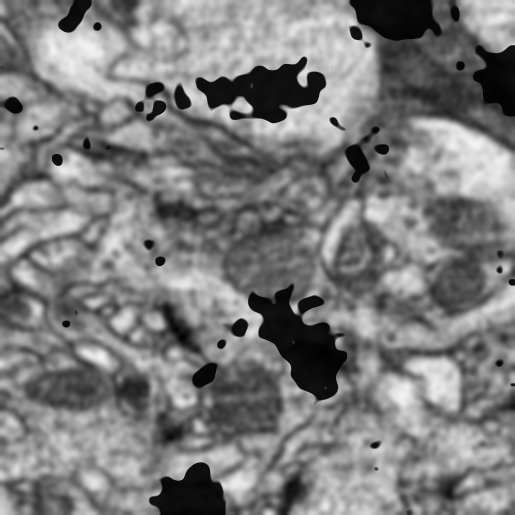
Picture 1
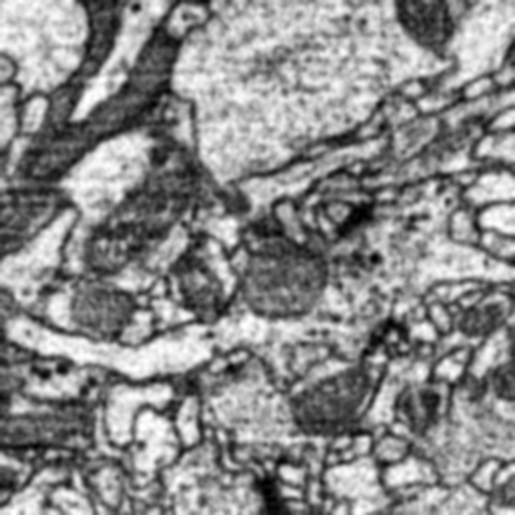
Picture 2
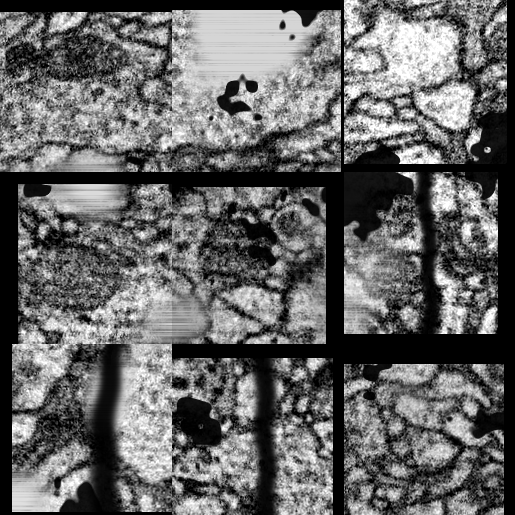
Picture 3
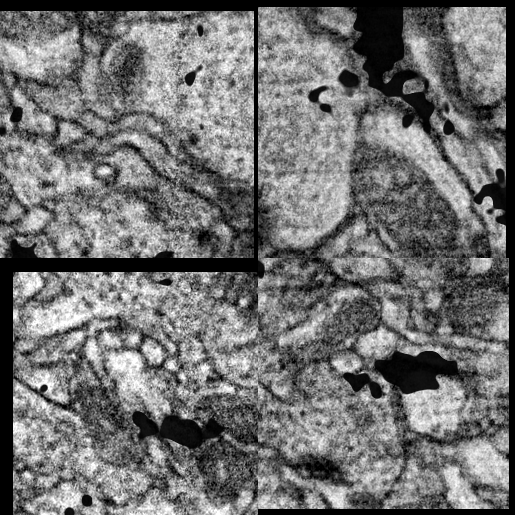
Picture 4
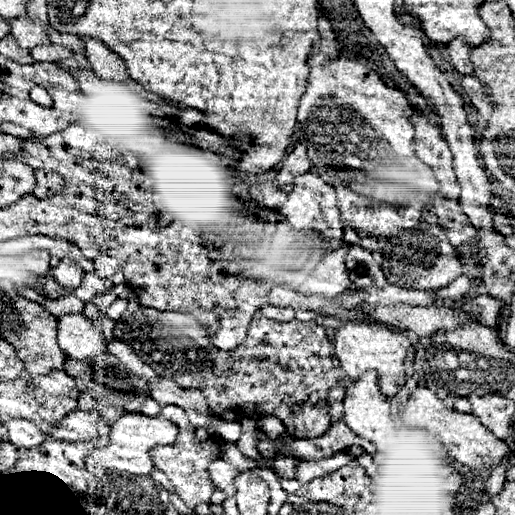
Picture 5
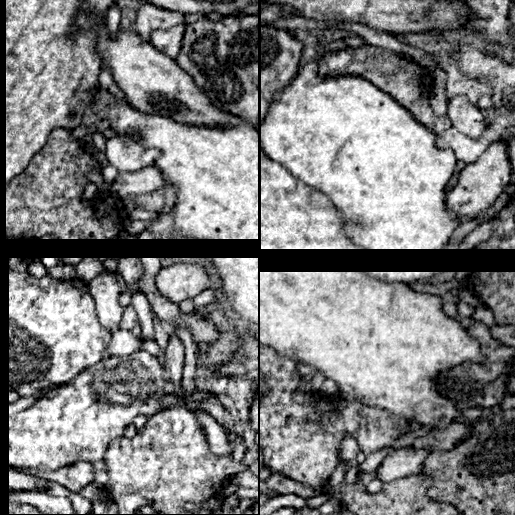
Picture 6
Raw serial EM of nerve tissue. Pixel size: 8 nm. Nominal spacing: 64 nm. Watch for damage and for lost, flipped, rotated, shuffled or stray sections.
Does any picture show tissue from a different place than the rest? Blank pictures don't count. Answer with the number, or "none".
6

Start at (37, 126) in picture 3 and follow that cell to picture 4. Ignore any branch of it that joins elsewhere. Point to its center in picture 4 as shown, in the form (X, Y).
(51, 439)

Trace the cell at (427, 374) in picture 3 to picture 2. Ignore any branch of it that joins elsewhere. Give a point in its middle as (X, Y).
(500, 151)

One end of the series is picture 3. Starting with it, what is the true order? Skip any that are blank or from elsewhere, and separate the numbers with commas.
3, 1, 2, 5, 4

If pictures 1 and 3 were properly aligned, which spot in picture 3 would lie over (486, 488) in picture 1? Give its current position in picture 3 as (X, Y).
(209, 503)

